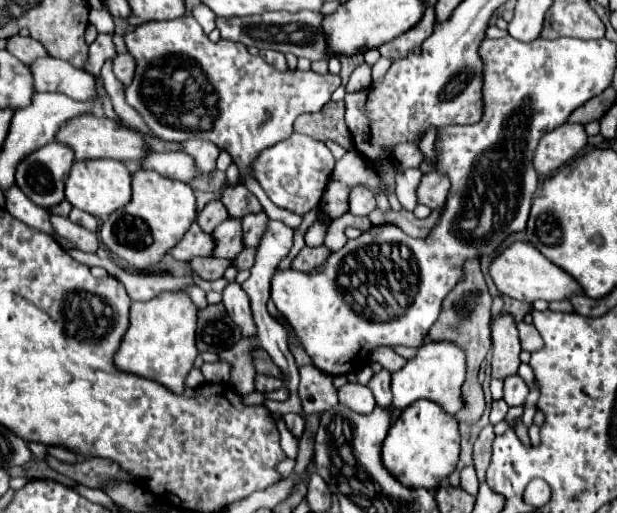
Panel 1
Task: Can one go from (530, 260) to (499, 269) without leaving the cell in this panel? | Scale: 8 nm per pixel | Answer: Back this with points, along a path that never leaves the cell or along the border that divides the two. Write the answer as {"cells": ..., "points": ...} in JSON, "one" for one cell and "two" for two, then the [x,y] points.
{"cells":"one","points":[[529,264]]}

